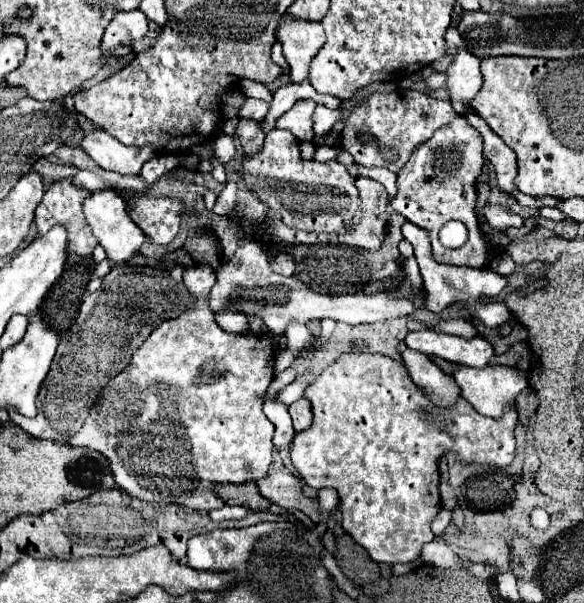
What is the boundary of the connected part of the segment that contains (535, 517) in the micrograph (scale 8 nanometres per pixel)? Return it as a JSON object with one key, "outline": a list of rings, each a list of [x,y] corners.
{"outline":[[[534,509],[530,513],[530,525],[538,531],[544,531],[550,525],[550,515],[544,509]]]}

